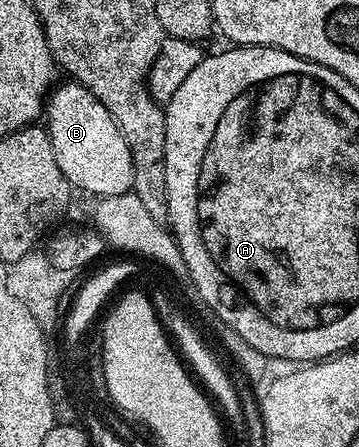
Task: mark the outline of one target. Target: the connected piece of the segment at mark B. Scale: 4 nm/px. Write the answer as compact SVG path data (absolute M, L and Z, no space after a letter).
M77 81L55 86L44 107L44 123L56 153L56 165L60 165L60 173L71 188L98 195L94 197L124 195L133 188L132 153L128 153L128 145L108 109L87 87Z

